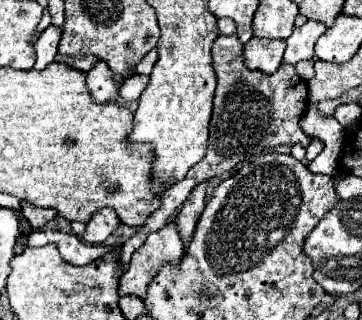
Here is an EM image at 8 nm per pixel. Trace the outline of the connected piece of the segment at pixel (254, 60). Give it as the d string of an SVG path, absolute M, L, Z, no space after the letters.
M252 38L248 44L244 44L244 62L250 70L274 74L282 64L284 48L286 48L284 40Z

